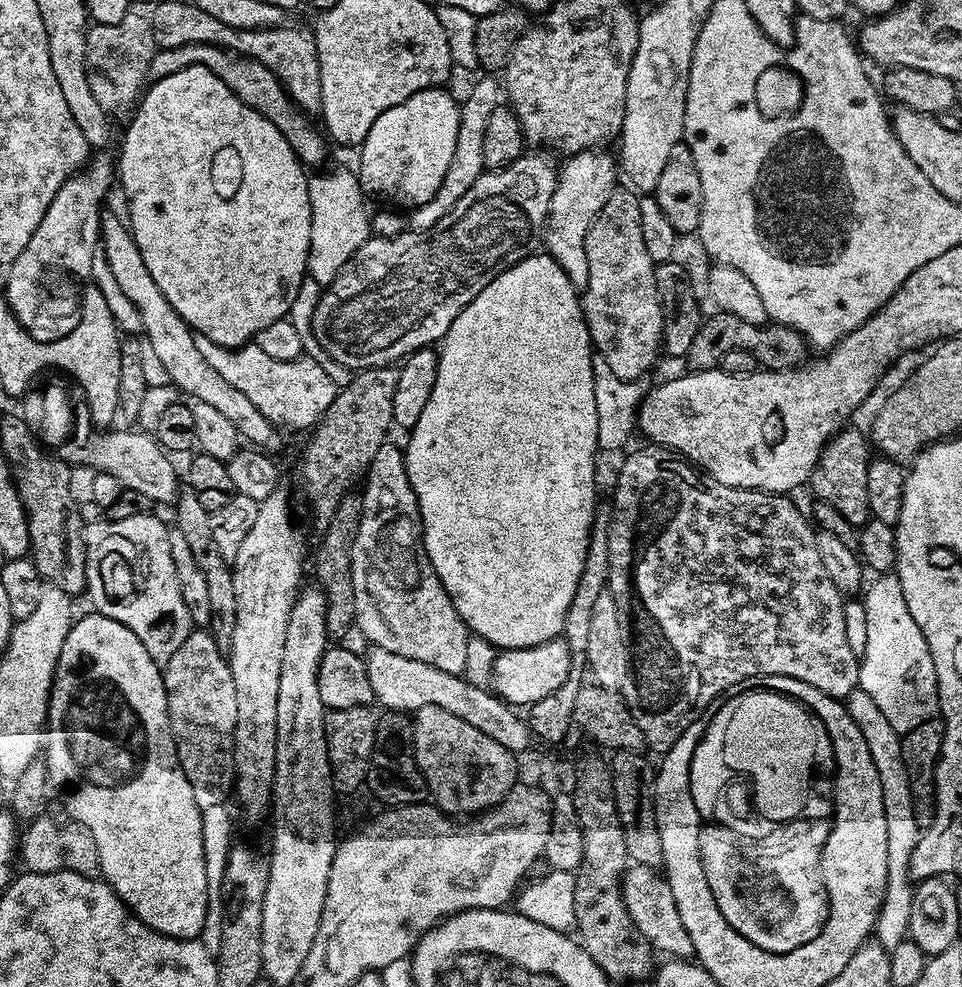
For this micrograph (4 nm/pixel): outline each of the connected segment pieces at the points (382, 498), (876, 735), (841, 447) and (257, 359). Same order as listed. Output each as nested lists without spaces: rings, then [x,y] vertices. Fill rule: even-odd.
[[[386,442],[378,450],[378,454],[374,454],[374,462],[369,466],[366,479],[362,484],[364,497],[360,500],[360,511],[358,511],[360,525],[352,544],[354,610],[356,611],[354,624],[355,627],[359,628],[369,645],[382,650],[390,650],[390,654],[402,654],[402,658],[414,658],[418,662],[424,662],[426,666],[432,666],[434,670],[440,670],[446,675],[460,678],[463,677],[467,668],[466,642],[470,631],[456,613],[447,592],[443,589],[440,594],[438,594],[438,590],[432,590],[434,594],[424,594],[424,590],[422,590],[416,594],[416,592],[406,590],[406,588],[396,590],[398,568],[390,568],[390,558],[404,558],[404,554],[406,554],[406,558],[408,558],[406,564],[418,566],[418,564],[412,564],[414,554],[408,554],[410,550],[406,550],[406,546],[404,546],[406,542],[402,540],[402,534],[406,538],[422,535],[412,534],[410,536],[412,528],[410,528],[406,516],[396,512],[396,498],[394,496],[398,490],[398,482],[402,482],[402,478],[407,478],[404,453],[399,447],[395,448],[392,442]],[[394,534],[400,534],[400,542],[394,540]]]
[[[856,689],[846,700],[846,707],[851,718],[862,731],[870,756],[874,759],[875,769],[878,770],[879,781],[883,790],[883,810],[886,811],[886,862],[887,882],[897,885],[902,882],[902,876],[909,876],[910,854],[918,842],[920,829],[916,822],[916,811],[913,808],[913,794],[908,782],[908,774],[901,758],[901,735],[894,730],[883,715],[882,710],[875,705],[874,698],[865,691]]]
[[[848,426],[848,436],[842,436],[837,432],[836,435],[839,436],[840,440],[833,436],[832,439],[836,441],[836,444],[831,440],[828,441],[832,448],[827,445],[824,447],[828,451],[828,456],[823,453],[820,455],[820,460],[816,463],[816,469],[812,472],[810,481],[813,497],[817,501],[824,501],[829,503],[830,506],[834,506],[835,510],[838,510],[838,513],[842,514],[846,522],[852,524],[856,530],[865,527],[873,515],[870,497],[867,494],[867,468],[870,461],[869,445],[866,443],[866,436],[863,431],[856,436],[859,430],[859,427]]]
[[[248,342],[229,351],[228,378],[253,404],[266,414],[284,412],[281,425],[288,420],[319,421],[324,404],[333,404],[338,391],[335,377],[324,376],[326,366],[315,357],[300,356],[295,360],[276,360],[258,342]]]

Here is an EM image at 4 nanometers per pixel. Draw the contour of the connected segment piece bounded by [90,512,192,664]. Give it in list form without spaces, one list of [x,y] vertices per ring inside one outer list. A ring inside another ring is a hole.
[[[148,512],[130,514],[118,520],[102,520],[91,526],[91,541],[102,554],[110,551],[120,554],[128,568],[134,566],[136,577],[144,582],[144,594],[114,600],[112,608],[106,608],[104,614],[126,625],[146,646],[150,656],[159,664],[165,664],[177,648],[181,646],[192,630],[192,623],[184,602],[182,584],[174,566],[171,529]]]

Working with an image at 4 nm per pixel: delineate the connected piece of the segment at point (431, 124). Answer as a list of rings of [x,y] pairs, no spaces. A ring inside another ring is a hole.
[[[429,86],[414,93],[400,104],[384,111],[372,124],[359,151],[358,177],[365,191],[372,190],[398,203],[395,205],[399,207],[413,208],[429,201],[441,186],[454,155],[460,126],[460,104],[448,96],[446,91],[436,87]]]

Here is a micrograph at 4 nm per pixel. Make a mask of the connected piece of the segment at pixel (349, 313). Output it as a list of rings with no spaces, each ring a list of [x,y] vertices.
[[[547,151],[535,152],[538,153],[534,157],[522,154],[510,166],[489,171],[486,176],[488,196],[474,201],[473,204],[465,203],[464,213],[462,208],[462,211],[451,219],[441,220],[431,232],[405,230],[390,237],[373,235],[349,258],[344,269],[336,277],[339,296],[350,296],[340,312],[336,328],[338,334],[350,342],[354,318],[354,334],[358,336],[356,344],[360,344],[356,346],[356,350],[366,354],[366,358],[360,358],[362,364],[367,364],[369,368],[385,367],[388,362],[397,363],[412,351],[427,347],[435,343],[436,339],[443,339],[454,320],[470,302],[474,302],[480,291],[485,290],[486,286],[507,268],[515,266],[525,258],[526,251],[520,244],[514,245],[513,248],[496,248],[496,204],[504,207],[506,223],[521,224],[524,227],[525,246],[532,248],[536,244],[537,247],[537,236],[544,227],[552,192],[556,188],[558,164],[548,157],[551,155]]]

